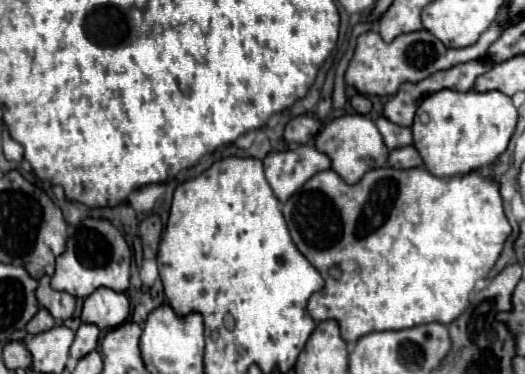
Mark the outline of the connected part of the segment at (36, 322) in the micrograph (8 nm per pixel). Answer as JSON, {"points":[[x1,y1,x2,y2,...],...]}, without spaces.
{"points":[[39,309,39,313,27,323,27,333,31,335,37,335,37,333,43,333,47,329,53,329,57,325,57,321,51,317,51,313,47,309]]}

